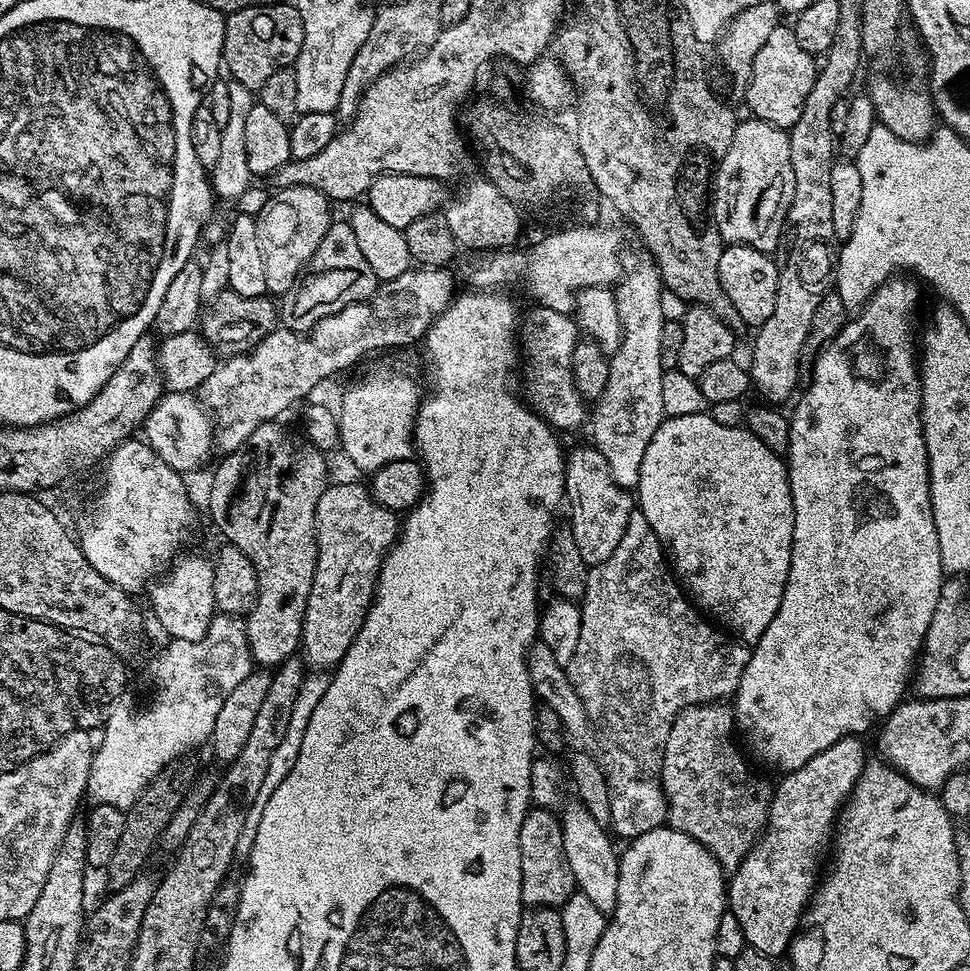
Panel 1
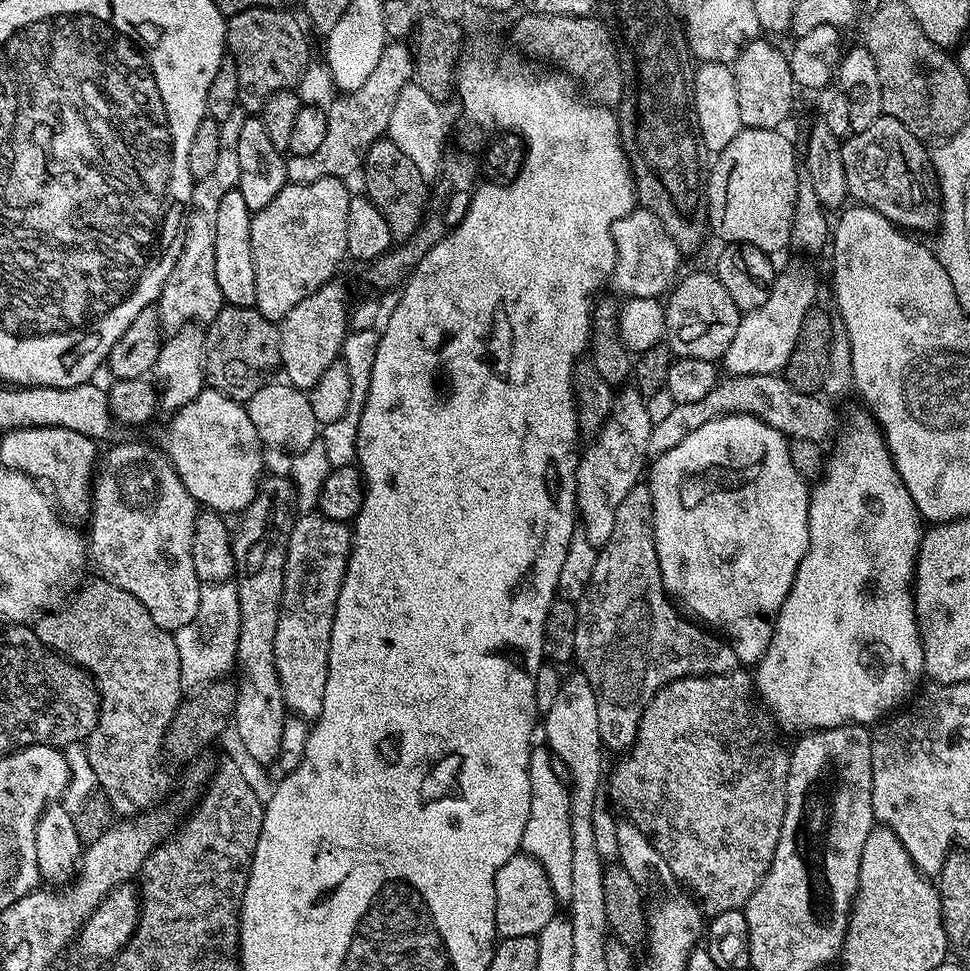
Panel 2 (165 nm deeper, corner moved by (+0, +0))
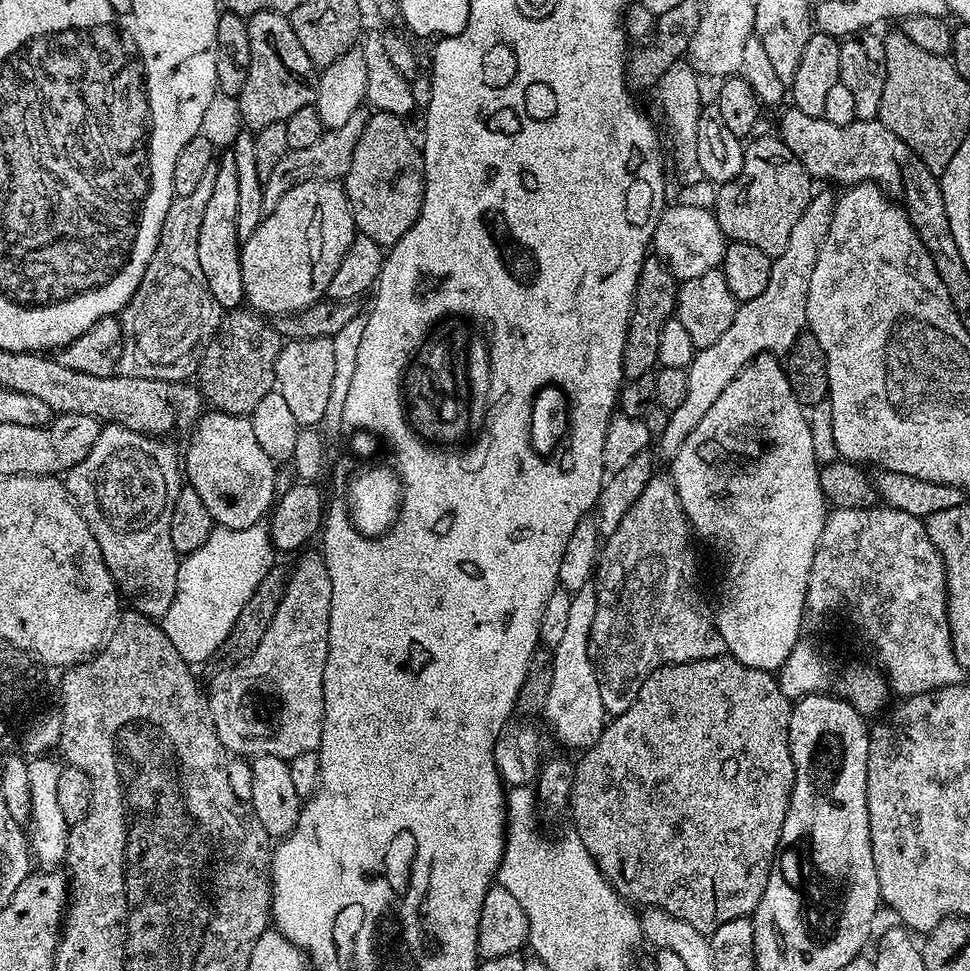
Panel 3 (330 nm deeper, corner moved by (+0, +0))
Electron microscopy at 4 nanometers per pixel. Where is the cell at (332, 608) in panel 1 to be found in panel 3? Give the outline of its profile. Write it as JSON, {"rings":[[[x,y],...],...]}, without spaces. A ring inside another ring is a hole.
{"rings":[[[305,551],[303,553],[305,556],[290,568],[286,594],[282,594],[282,602],[272,615],[270,626],[266,626],[262,642],[258,642],[256,649],[244,660],[240,660],[233,668],[220,674],[224,676],[214,677],[212,689],[207,689],[210,714],[214,718],[214,730],[218,730],[218,738],[225,752],[233,757],[273,756],[289,761],[298,754],[316,752],[319,749],[324,721],[322,678],[326,670],[330,634],[332,579],[326,570],[323,555],[319,551],[307,552]]]}

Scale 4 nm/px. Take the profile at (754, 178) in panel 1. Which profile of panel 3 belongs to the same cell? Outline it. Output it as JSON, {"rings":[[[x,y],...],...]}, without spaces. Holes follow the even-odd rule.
{"rings":[[[779,135],[759,136],[751,141],[752,145],[745,147],[741,172],[728,183],[719,185],[720,193],[716,196],[714,211],[718,226],[729,241],[758,246],[758,250],[775,258],[782,254],[782,250],[786,250],[786,242],[790,242],[790,233],[794,231],[798,218],[802,218],[802,210],[806,210],[806,206],[812,201],[814,177],[804,169],[802,162],[798,162],[798,158],[794,158]]]}

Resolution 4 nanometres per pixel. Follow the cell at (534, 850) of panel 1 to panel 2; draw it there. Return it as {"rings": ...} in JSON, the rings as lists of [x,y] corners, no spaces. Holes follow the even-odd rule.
{"rings":[[[527,854],[511,856],[498,870],[494,878],[494,892],[496,894],[496,935],[500,938],[522,938],[523,936],[537,937],[544,926],[558,914],[558,901],[552,892],[550,882],[546,878],[546,870],[542,870],[540,863]]]}

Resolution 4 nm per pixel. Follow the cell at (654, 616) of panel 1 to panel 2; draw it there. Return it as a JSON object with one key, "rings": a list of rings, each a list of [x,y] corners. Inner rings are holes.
{"rings":[[[647,483],[635,484],[630,494],[618,502],[614,530],[597,551],[594,574],[590,574],[590,582],[576,604],[574,650],[575,663],[580,663],[577,664],[579,671],[590,682],[598,702],[601,745],[608,750],[613,748],[616,754],[631,749],[644,707],[651,702],[659,688],[666,687],[671,680],[681,680],[683,676],[721,676],[737,671],[738,661],[727,640],[681,615],[664,591],[654,546],[652,495]]]}

